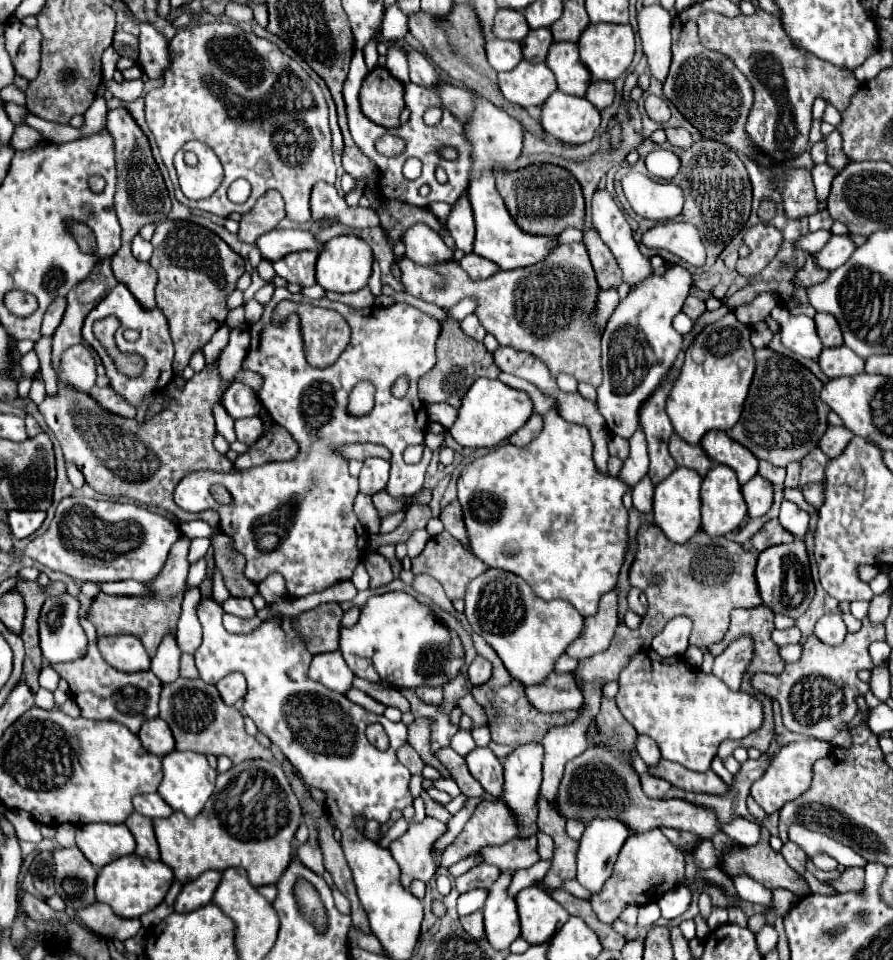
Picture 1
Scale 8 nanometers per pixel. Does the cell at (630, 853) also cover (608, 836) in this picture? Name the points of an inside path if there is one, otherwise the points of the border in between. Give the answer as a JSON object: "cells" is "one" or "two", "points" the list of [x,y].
{"cells":"two","points":[[591,896],[601,891],[605,882],[609,879],[621,848],[632,833]]}

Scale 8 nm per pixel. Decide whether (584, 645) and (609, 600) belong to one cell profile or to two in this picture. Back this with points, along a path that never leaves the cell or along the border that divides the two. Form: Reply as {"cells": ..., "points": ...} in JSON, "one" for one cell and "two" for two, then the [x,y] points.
{"cells":"one","points":[[602,625]]}

